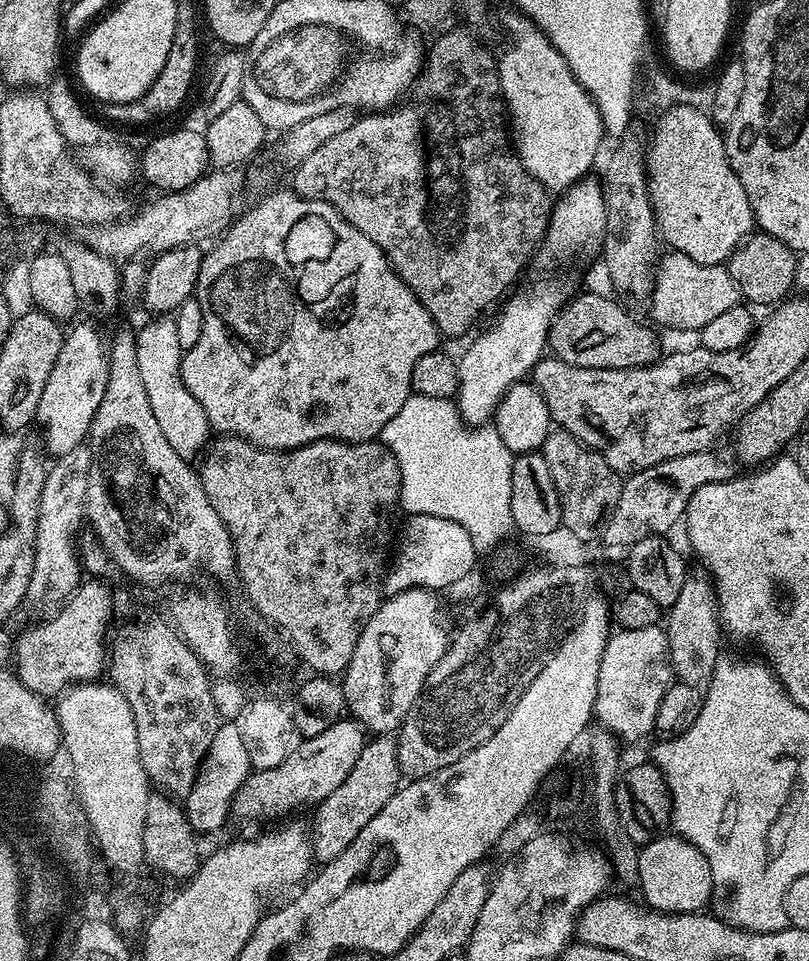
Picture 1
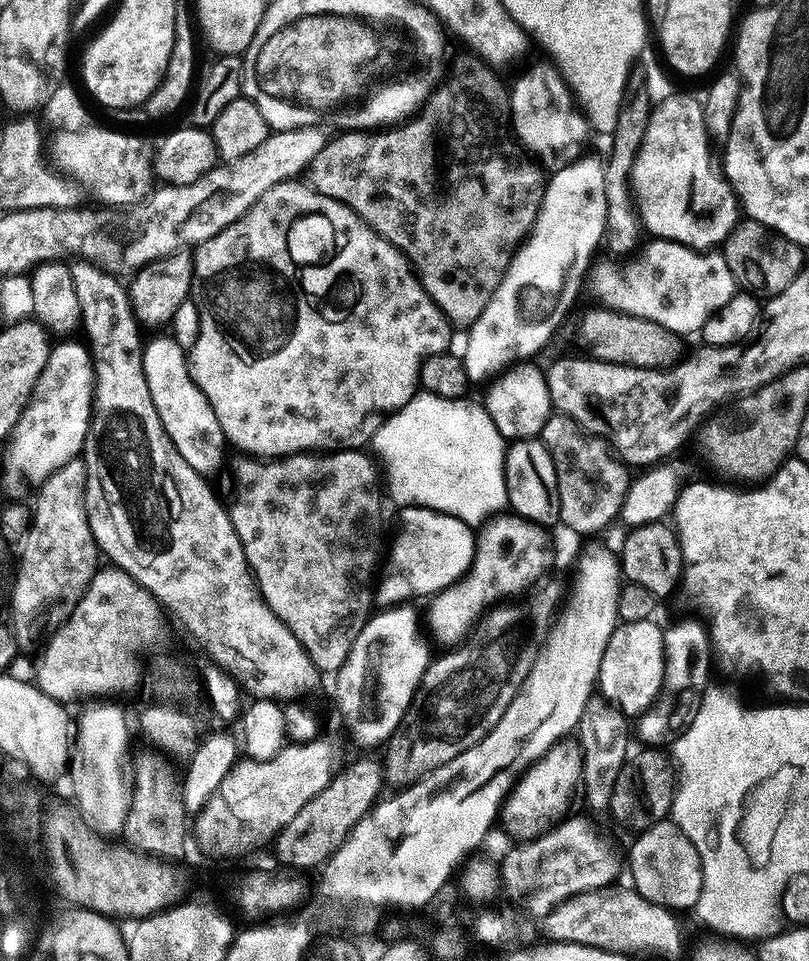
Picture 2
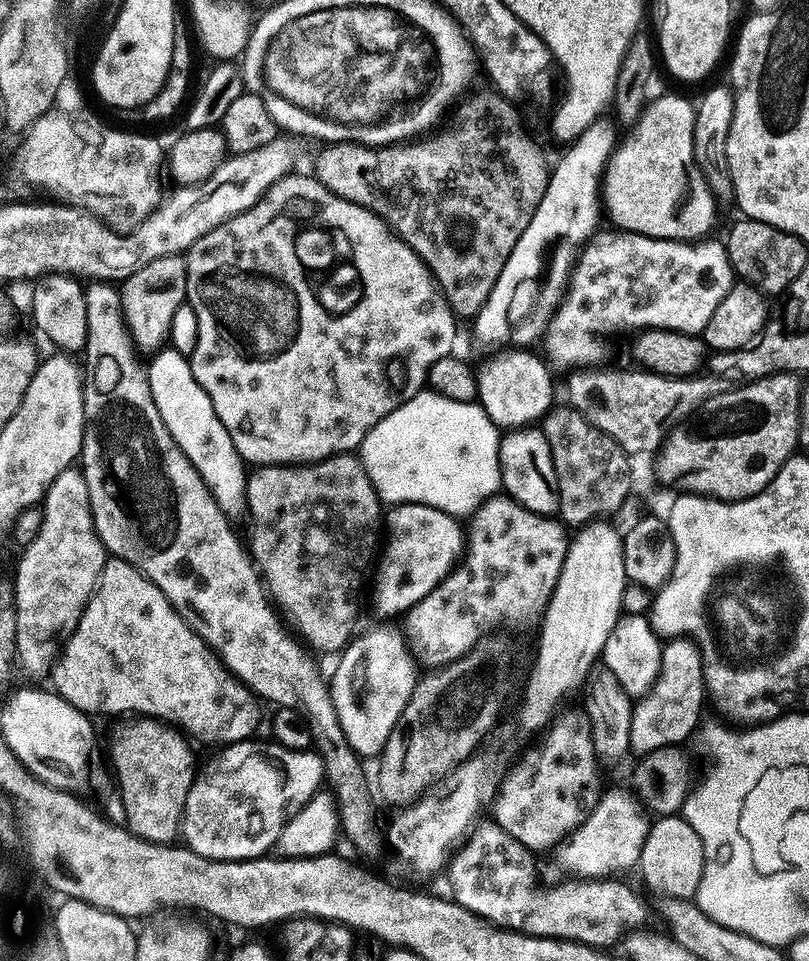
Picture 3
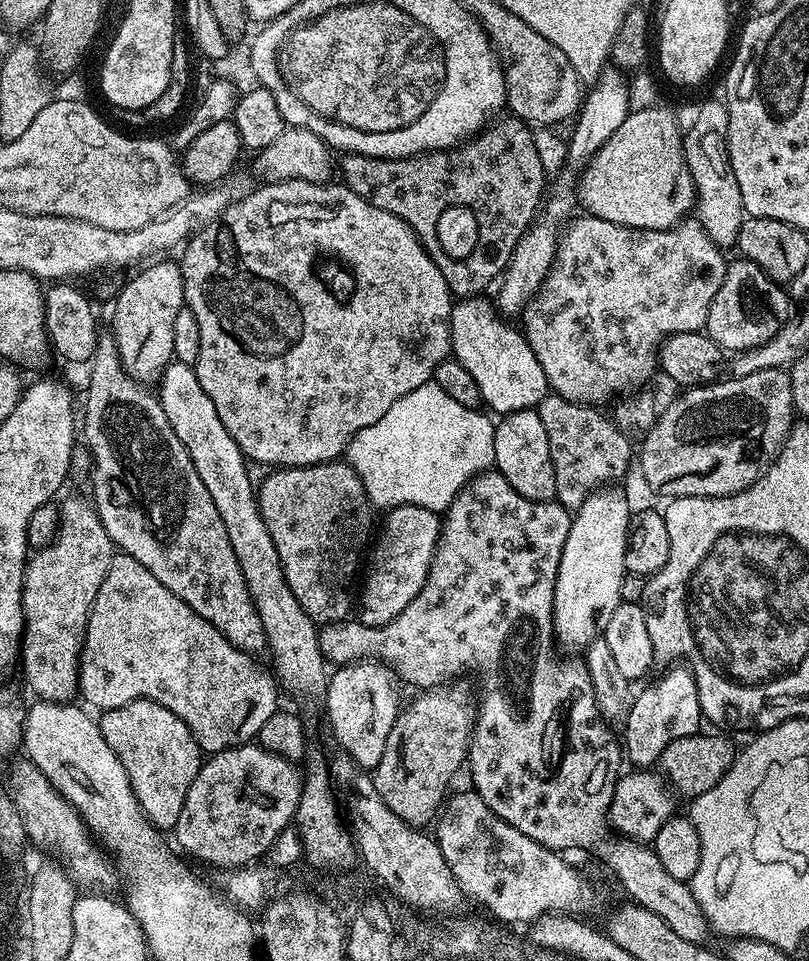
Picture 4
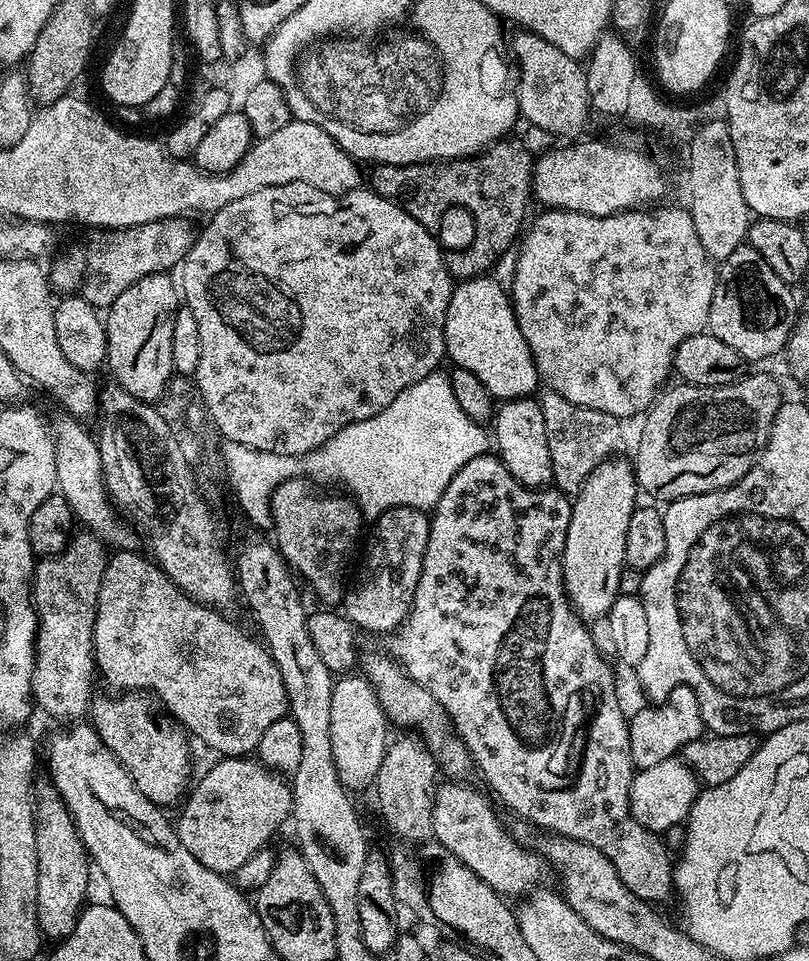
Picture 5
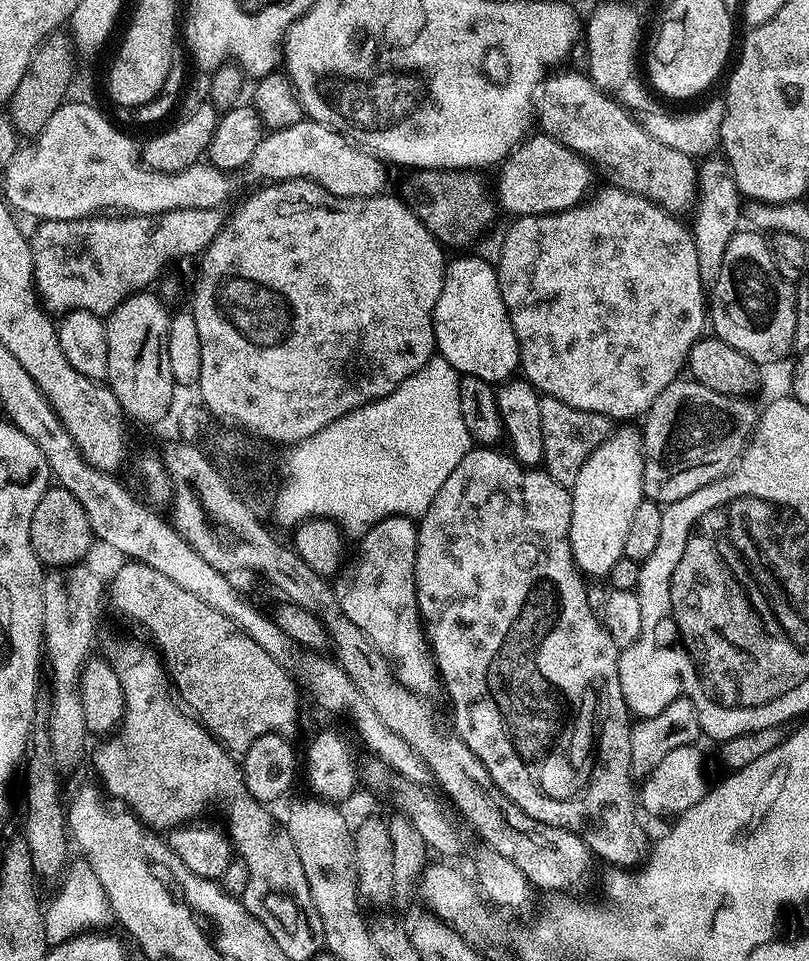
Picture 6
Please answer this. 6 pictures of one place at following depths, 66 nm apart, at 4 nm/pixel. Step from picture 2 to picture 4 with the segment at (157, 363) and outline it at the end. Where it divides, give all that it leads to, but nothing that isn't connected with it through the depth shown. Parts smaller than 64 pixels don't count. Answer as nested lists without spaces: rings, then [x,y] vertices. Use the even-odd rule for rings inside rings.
[[[179,362],[169,364],[159,378],[159,388],[158,399],[162,410],[174,434],[178,434],[186,446],[194,462],[194,470],[198,470],[202,486],[210,490],[212,504],[222,518],[222,526],[226,526],[226,534],[230,534],[234,558],[238,558],[238,566],[242,566],[242,578],[246,578],[250,598],[262,622],[267,651],[272,651],[272,662],[276,666],[275,679],[282,684],[284,680],[285,686],[296,696],[323,697],[328,690],[330,664],[320,649],[318,625],[310,618],[310,614],[306,614],[306,610],[302,610],[302,606],[298,606],[294,590],[290,590],[282,574],[278,552],[274,550],[266,522],[260,516],[260,506],[256,502],[257,489],[254,480],[252,484],[248,477],[249,465],[245,456],[234,438],[230,438],[226,426],[222,426],[222,418],[218,418],[214,402],[210,402],[206,390],[202,390],[202,382],[198,382],[193,365]]]

